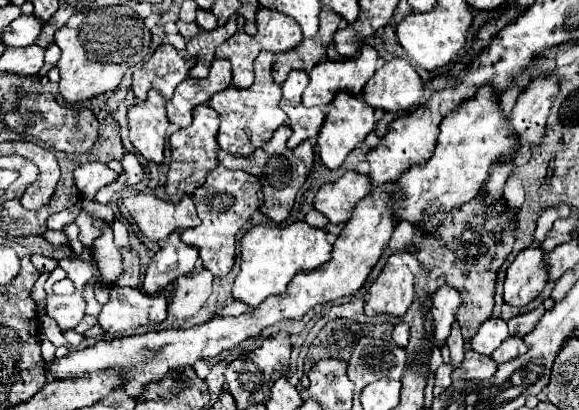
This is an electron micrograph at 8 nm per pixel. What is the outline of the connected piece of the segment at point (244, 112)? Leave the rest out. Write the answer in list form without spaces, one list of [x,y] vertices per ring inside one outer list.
[[[261,51],[255,59],[255,83],[247,89],[227,87],[215,93],[209,99],[209,107],[213,107],[221,117],[221,127],[217,135],[217,143],[221,149],[235,153],[235,155],[249,155],[253,149],[265,145],[273,133],[285,123],[287,115],[281,111],[281,85],[277,85],[271,77],[273,67],[273,53]]]

